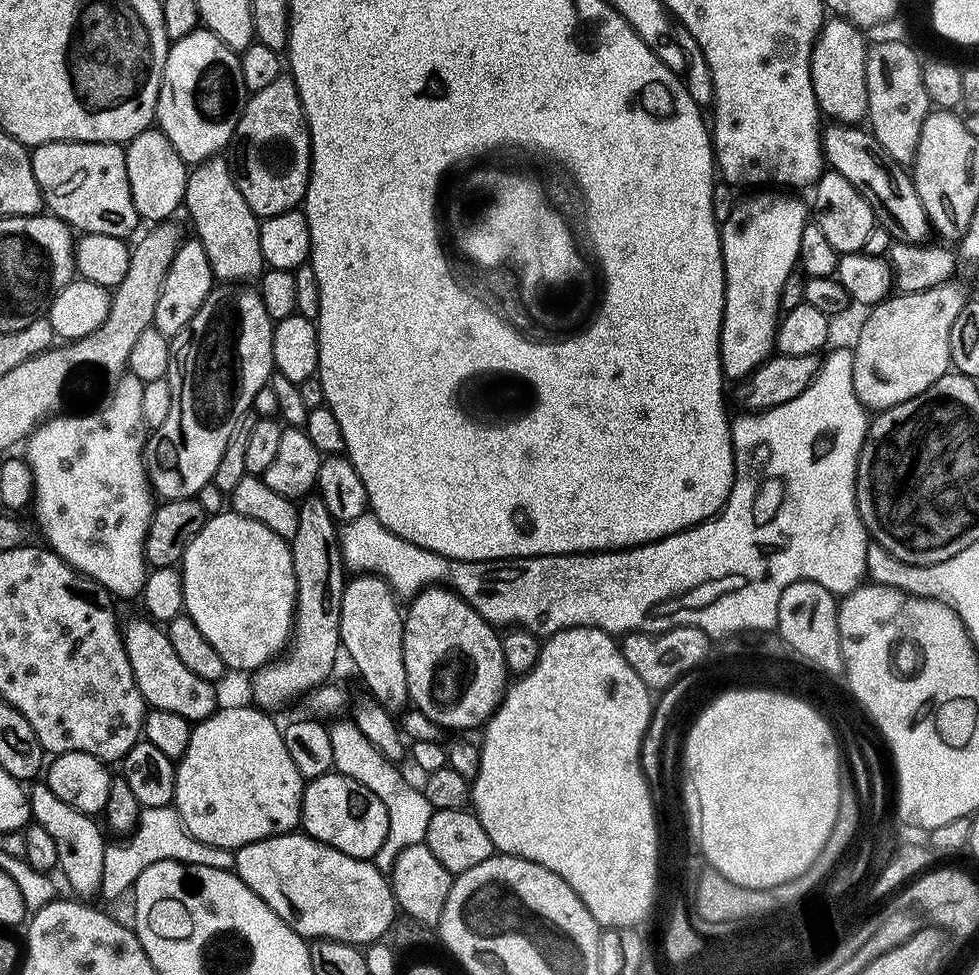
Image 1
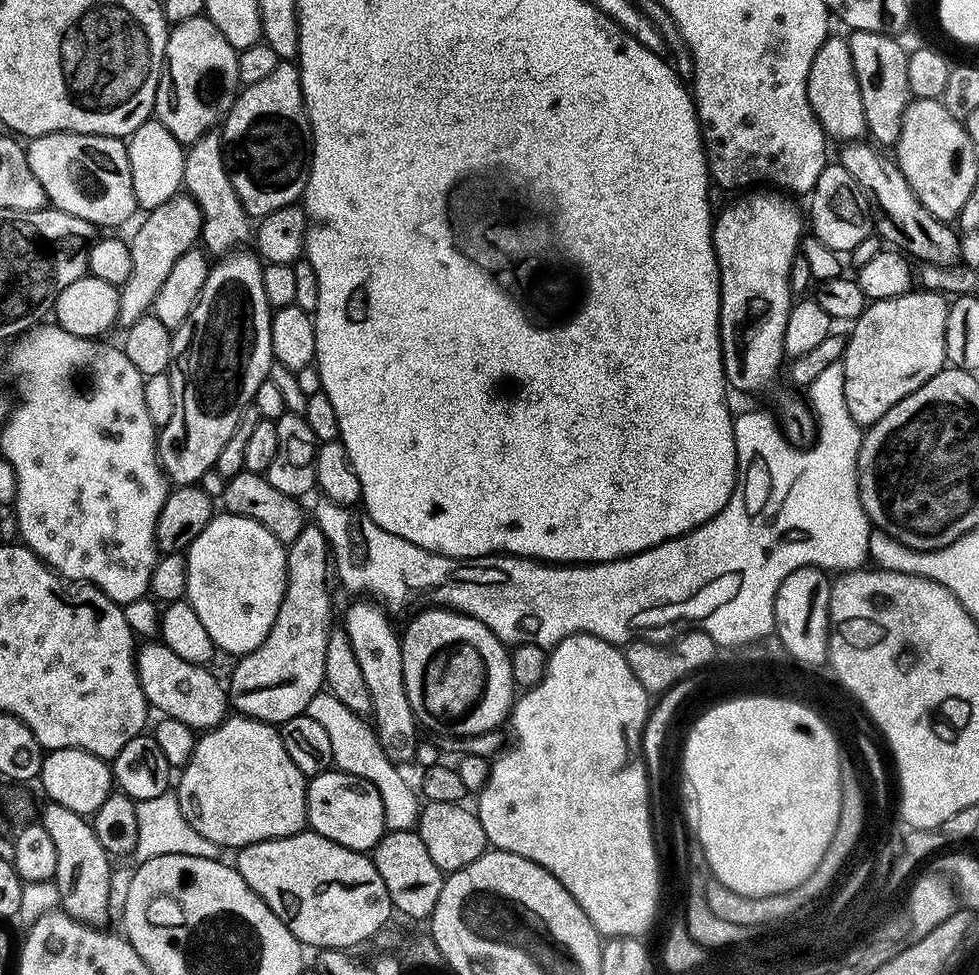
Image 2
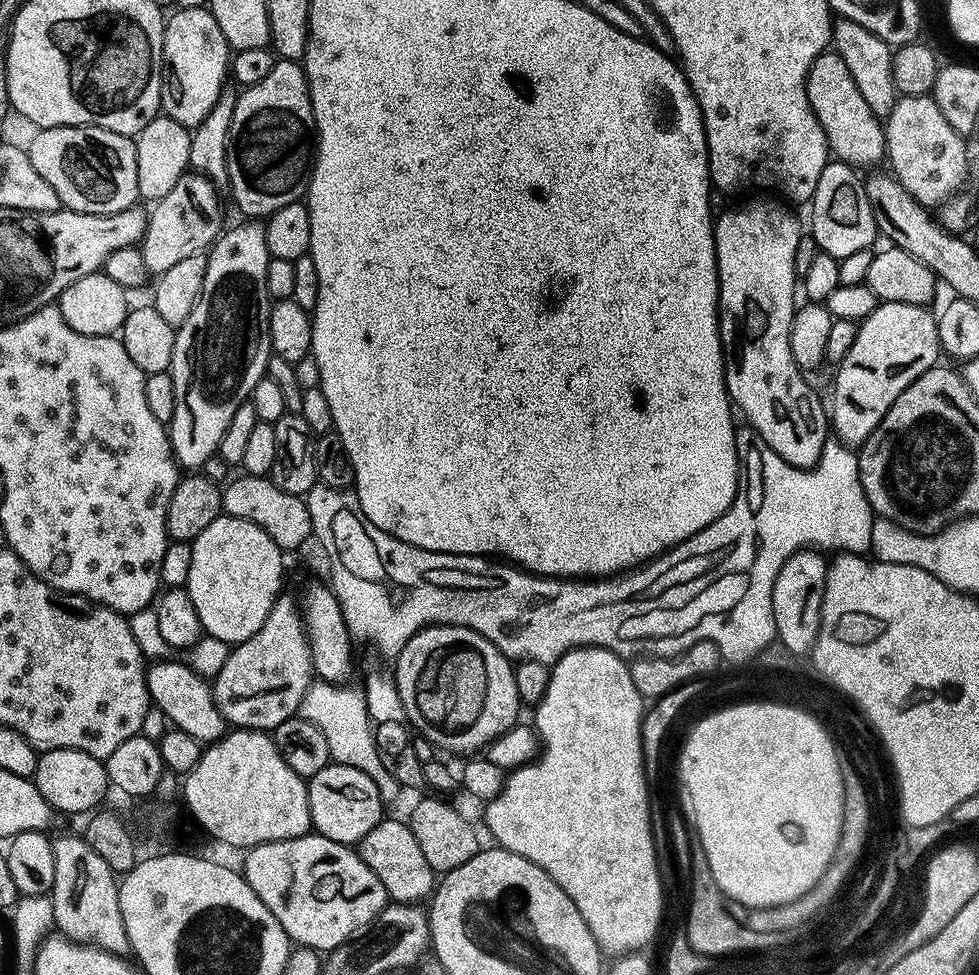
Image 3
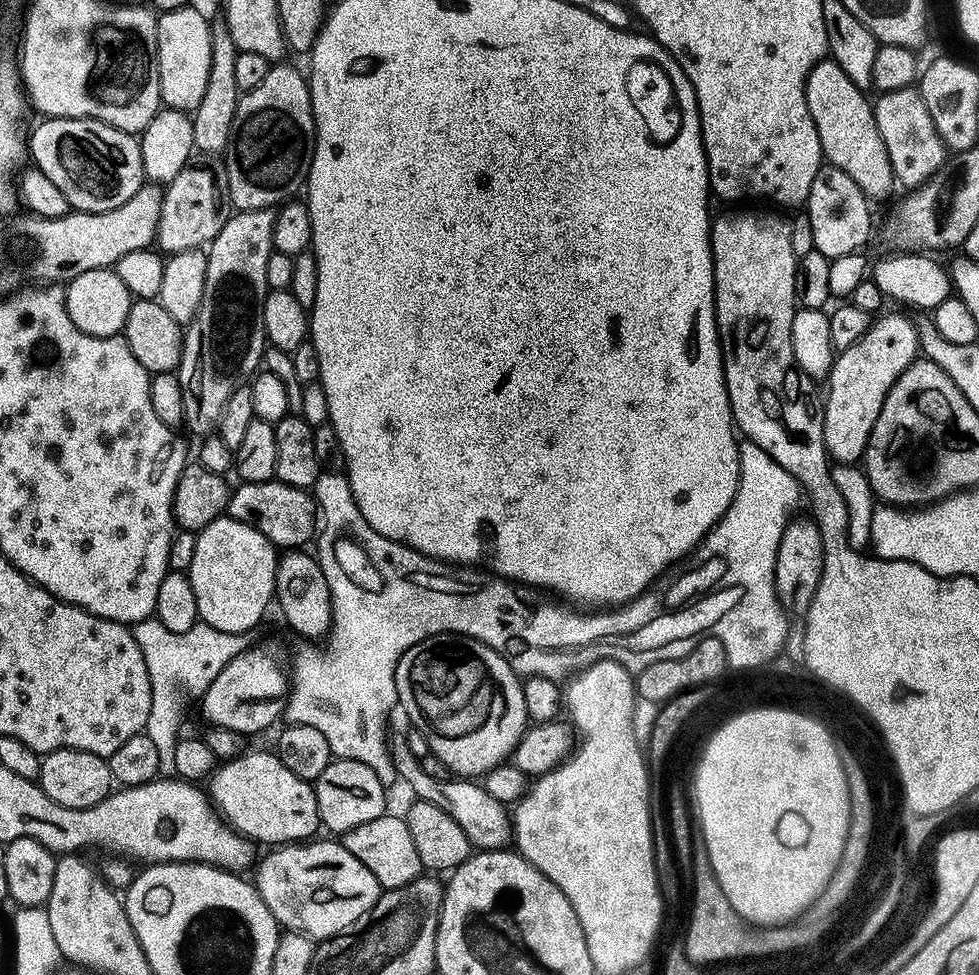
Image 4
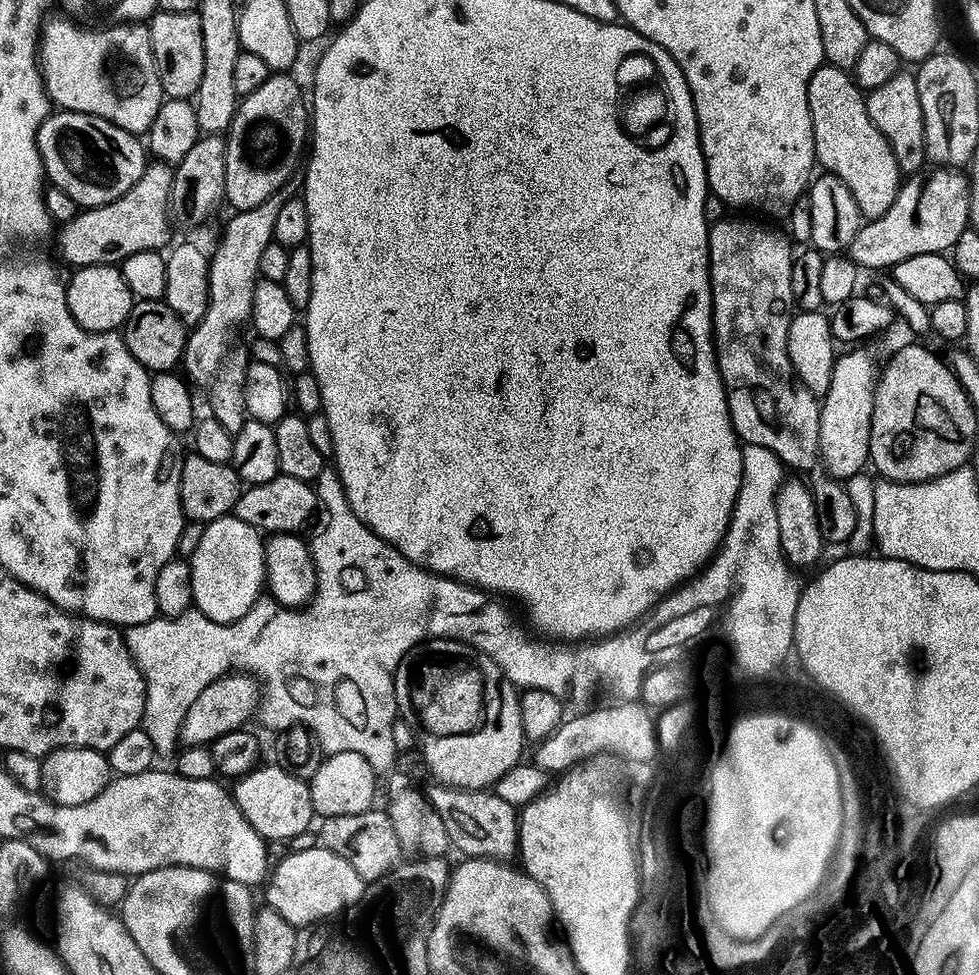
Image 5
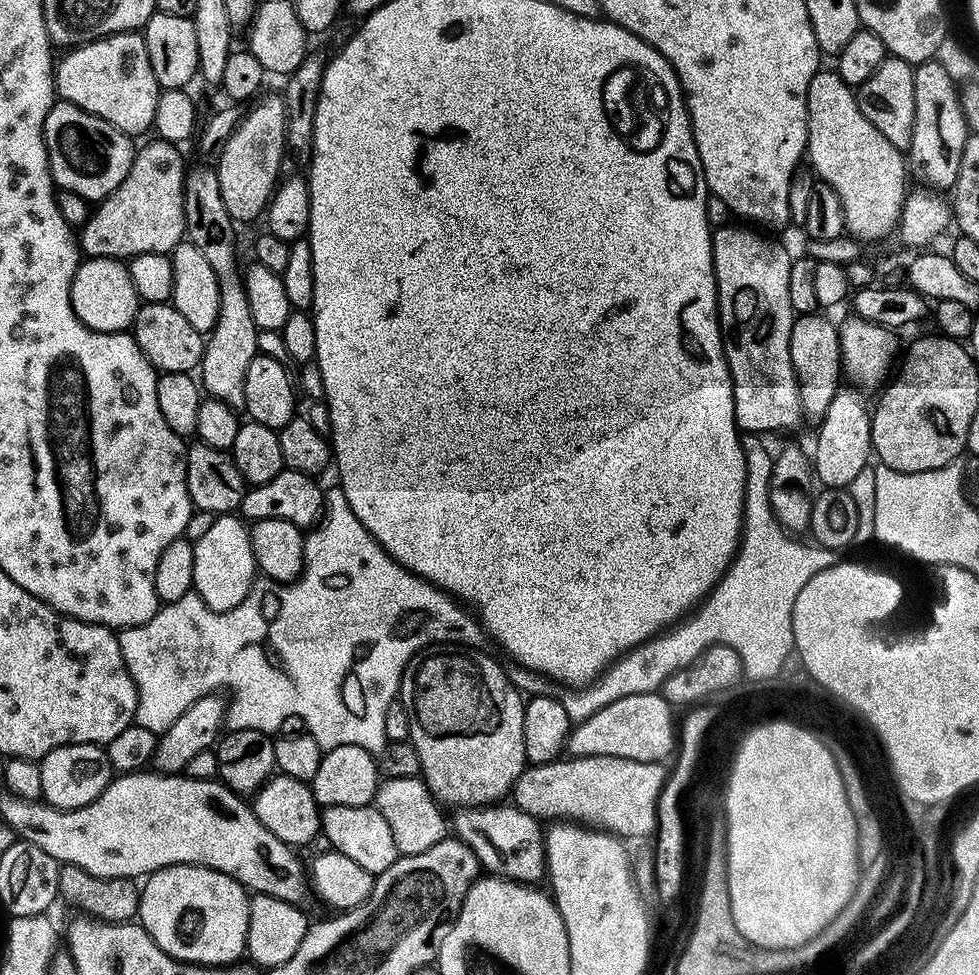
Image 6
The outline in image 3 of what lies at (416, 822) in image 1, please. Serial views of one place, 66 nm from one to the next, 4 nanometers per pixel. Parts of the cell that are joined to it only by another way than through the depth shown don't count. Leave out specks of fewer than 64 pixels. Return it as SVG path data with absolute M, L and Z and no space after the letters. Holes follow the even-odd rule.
M314 682L302 698L298 715L304 720L314 722L314 726L318 726L322 734L326 734L326 742L330 746L330 754L335 763L354 766L354 770L362 770L362 774L369 776L374 786L378 786L381 800L391 802L396 795L401 794L402 788L382 766L374 725L368 714L363 691L355 692L350 687Z

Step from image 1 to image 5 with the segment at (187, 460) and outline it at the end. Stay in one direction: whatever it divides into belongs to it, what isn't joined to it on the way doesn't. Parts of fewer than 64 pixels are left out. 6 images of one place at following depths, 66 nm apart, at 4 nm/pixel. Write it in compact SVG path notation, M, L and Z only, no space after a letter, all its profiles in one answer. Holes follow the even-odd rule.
M283 195L272 196L250 210L232 214L222 240L209 259L208 304L206 314L189 333L187 350L183 358L185 373L191 383L209 385L235 344L237 331L249 323L253 308L254 286L260 278L259 262L264 248L273 241L273 230L278 210L285 202Z

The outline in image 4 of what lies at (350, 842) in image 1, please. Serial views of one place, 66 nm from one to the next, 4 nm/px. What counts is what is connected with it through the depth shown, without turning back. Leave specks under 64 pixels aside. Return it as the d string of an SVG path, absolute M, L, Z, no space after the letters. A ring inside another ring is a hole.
M333 759L332 763L322 770L322 774L314 782L316 801L320 823L325 829L343 834L362 826L362 822L372 822L374 818L385 815L384 792L386 785L370 770L370 766L362 766L362 762Z

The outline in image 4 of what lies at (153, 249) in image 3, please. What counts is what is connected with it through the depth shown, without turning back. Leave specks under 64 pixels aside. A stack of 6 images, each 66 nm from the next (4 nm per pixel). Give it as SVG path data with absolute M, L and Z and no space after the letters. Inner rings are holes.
M216 154L191 156L186 166L174 174L172 181L163 189L163 194L162 214L159 215L155 241L157 247L166 254L209 245L230 215L226 166Z

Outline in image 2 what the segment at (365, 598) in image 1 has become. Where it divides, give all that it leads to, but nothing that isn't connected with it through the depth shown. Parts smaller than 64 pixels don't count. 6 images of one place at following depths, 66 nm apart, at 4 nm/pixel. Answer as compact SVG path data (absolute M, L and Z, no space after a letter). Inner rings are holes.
M372 600L361 601L349 606L342 626L370 694L372 720L379 745L392 764L402 766L404 762L411 763L416 757L418 725L402 678L400 636L394 632L393 621L381 605Z

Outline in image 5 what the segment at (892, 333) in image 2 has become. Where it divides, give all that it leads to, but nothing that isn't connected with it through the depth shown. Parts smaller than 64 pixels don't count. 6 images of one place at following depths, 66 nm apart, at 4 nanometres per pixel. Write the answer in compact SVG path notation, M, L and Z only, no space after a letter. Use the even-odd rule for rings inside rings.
M856 346L839 357L832 375L828 391L823 393L820 405L820 458L822 467L829 476L846 482L852 476L859 476L869 463L868 447L870 446L870 426L876 401L876 386L878 383L878 368L876 372L876 356L868 346Z

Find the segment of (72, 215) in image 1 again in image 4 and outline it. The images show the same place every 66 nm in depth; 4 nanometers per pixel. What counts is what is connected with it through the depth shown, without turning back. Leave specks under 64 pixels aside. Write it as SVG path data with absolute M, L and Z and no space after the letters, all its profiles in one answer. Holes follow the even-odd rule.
M49 116L39 121L41 124L37 126L26 140L26 148L30 153L31 163L39 168L42 174L46 174L46 178L50 178L50 182L54 182L54 186L58 186L58 190L62 190L62 194L66 194L69 209L77 212L101 212L102 210L114 210L114 206L122 206L122 202L134 198L134 194L138 194L138 190L144 187L146 177L144 175L144 167L142 166L142 150L140 149L140 141L131 132L123 132L114 126L110 126L106 122L98 122L90 118L58 118L57 116Z

